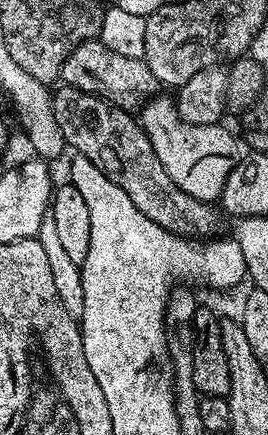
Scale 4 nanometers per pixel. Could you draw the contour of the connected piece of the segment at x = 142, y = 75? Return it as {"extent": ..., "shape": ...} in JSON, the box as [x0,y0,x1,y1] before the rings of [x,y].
{"extent":[60,38,155,113],"shape":[[[97,38],[83,42],[75,47],[73,53],[68,54],[67,60],[63,62],[60,79],[66,85],[76,85],[84,92],[102,96],[106,102],[122,108],[127,113],[144,108],[146,100],[155,92],[153,75],[144,60],[115,54],[115,50],[107,50],[107,46],[103,46]]]}

